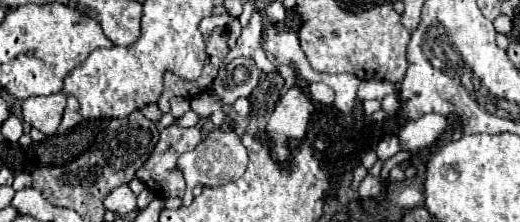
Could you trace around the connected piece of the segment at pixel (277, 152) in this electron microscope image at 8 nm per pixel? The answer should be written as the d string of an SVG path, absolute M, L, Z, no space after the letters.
M299 87L287 89L287 93L279 99L265 127L269 139L273 141L271 155L277 163L289 163L289 141L299 141L305 137L309 117L313 111L315 107L311 99L307 99Z

